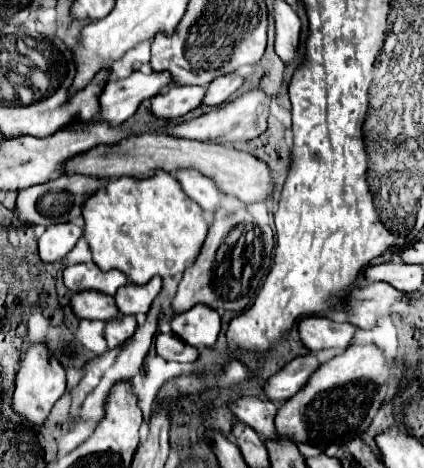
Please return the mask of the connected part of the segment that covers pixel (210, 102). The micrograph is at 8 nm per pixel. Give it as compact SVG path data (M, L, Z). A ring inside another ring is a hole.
M235 72L225 74L225 76L213 80L209 84L209 88L207 88L207 94L203 98L203 104L207 104L207 106L219 106L219 104L227 102L229 96L235 94L243 86L243 82L245 80L241 76L237 76Z

